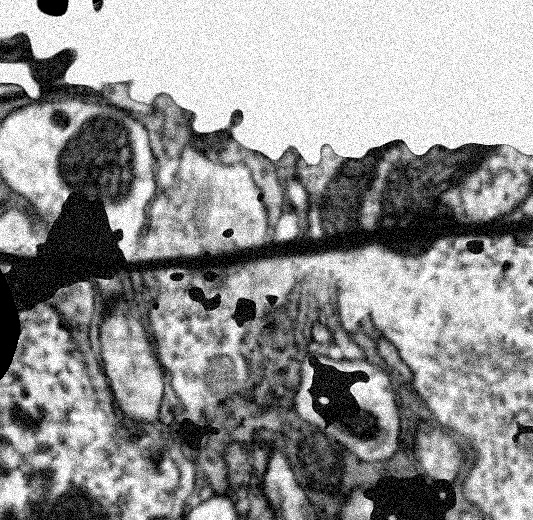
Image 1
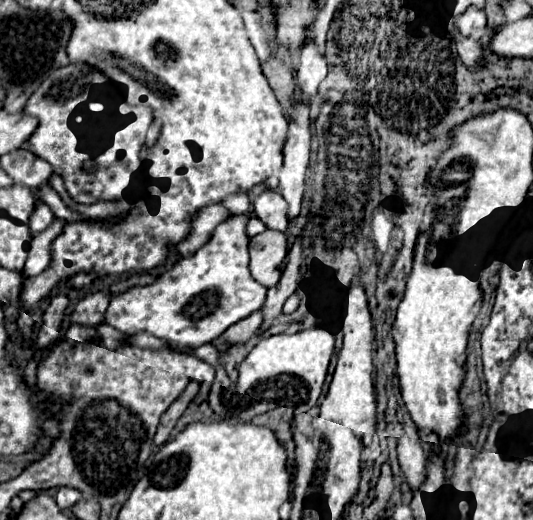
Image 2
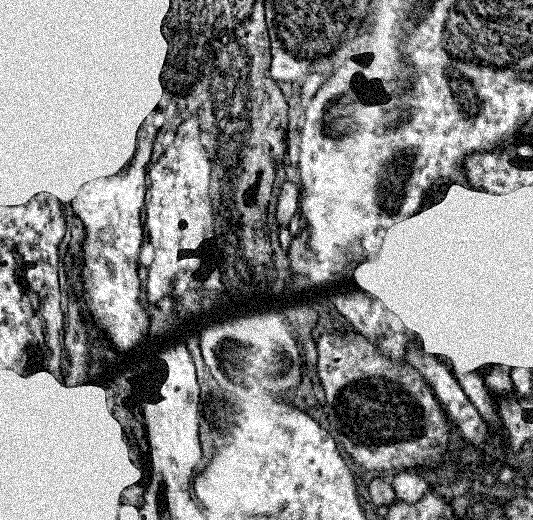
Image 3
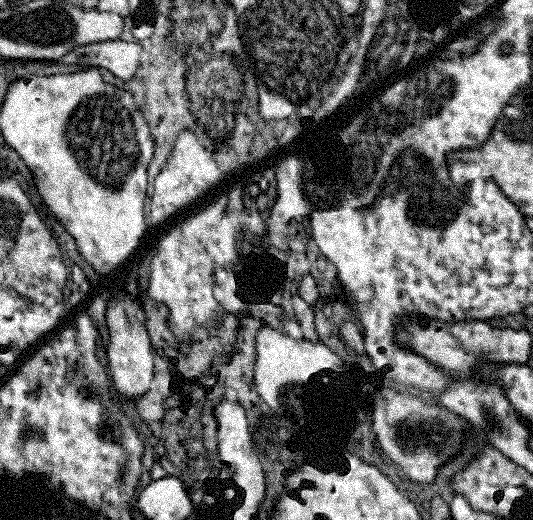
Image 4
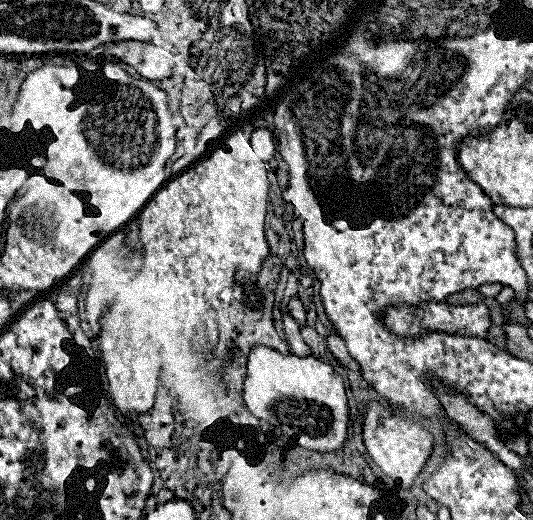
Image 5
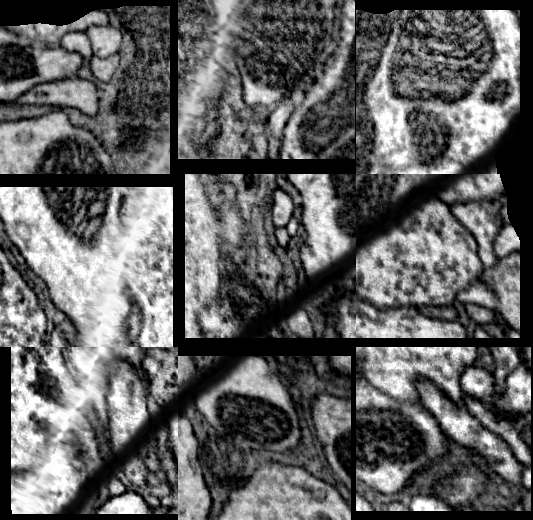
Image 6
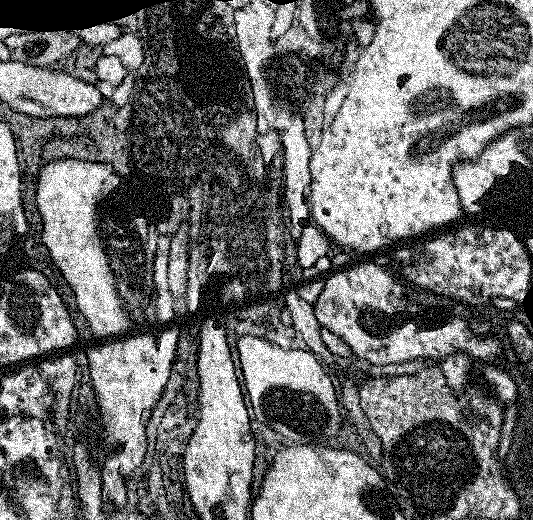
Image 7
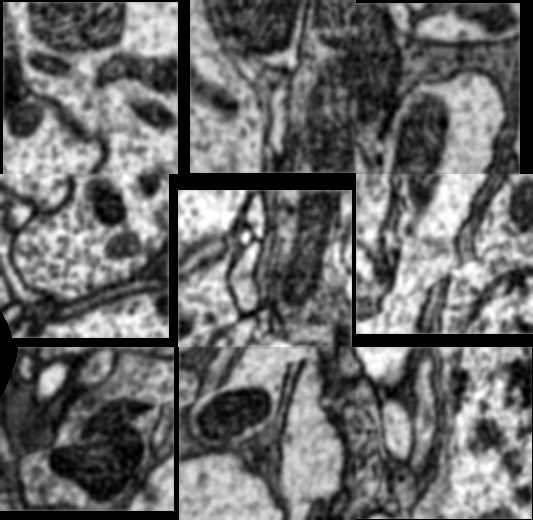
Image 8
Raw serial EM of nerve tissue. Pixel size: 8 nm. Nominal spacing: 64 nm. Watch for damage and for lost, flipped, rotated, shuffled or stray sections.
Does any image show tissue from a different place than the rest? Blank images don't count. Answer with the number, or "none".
none

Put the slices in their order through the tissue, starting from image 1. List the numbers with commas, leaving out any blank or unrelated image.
1, 5, 4, 6, 3, 8, 7, 2

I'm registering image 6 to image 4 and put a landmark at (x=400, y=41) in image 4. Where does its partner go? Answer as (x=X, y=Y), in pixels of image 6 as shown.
(x=375, y=58)

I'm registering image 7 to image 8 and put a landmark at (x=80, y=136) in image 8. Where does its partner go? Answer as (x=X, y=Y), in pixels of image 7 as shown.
(x=489, y=173)

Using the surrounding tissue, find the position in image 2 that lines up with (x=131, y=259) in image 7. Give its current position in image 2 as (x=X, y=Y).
(x=443, y=195)

